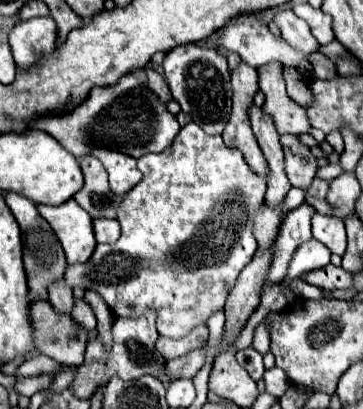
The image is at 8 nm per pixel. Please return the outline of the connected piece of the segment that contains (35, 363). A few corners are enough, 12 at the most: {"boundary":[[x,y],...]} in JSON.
{"boundary":[[33,355],[17,369],[19,377],[59,373],[63,365],[45,355]]}

